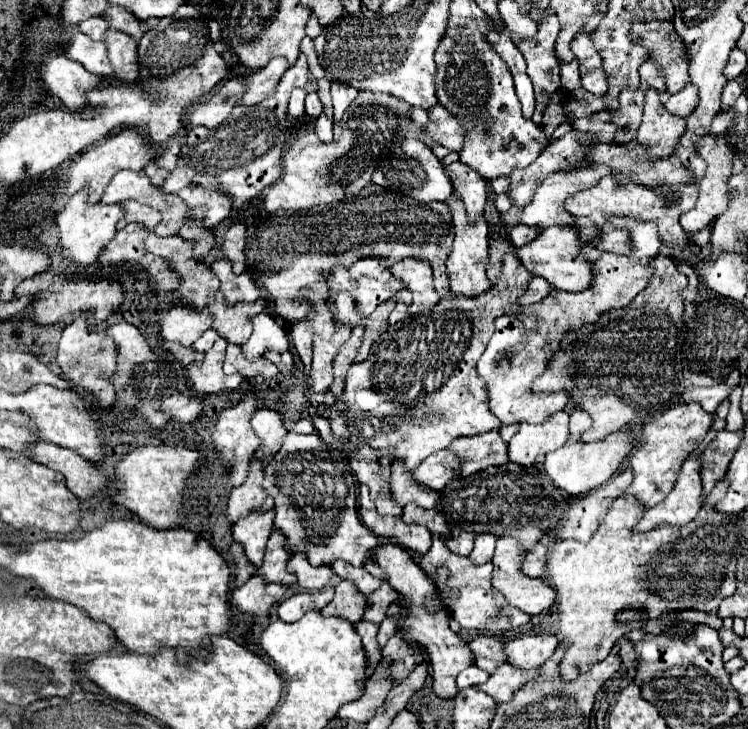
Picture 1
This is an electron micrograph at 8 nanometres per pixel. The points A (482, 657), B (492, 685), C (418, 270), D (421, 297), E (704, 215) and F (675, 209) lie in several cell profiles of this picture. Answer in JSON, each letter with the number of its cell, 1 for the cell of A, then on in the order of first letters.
{"A":1,"B":2,"C":3,"D":3,"E":4,"F":5}

